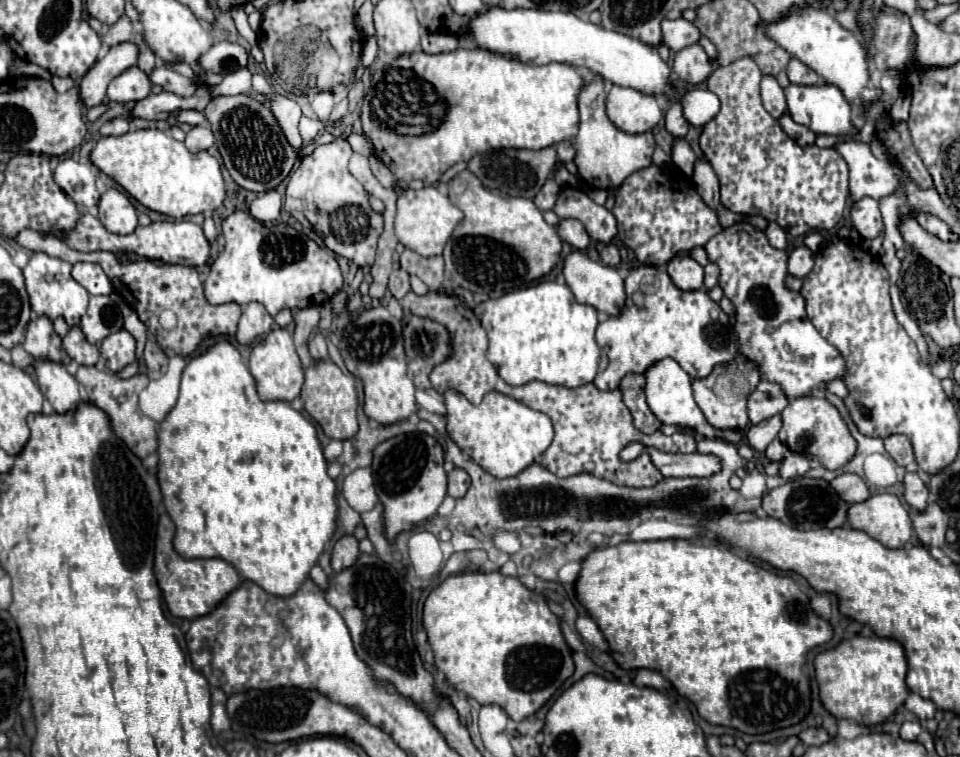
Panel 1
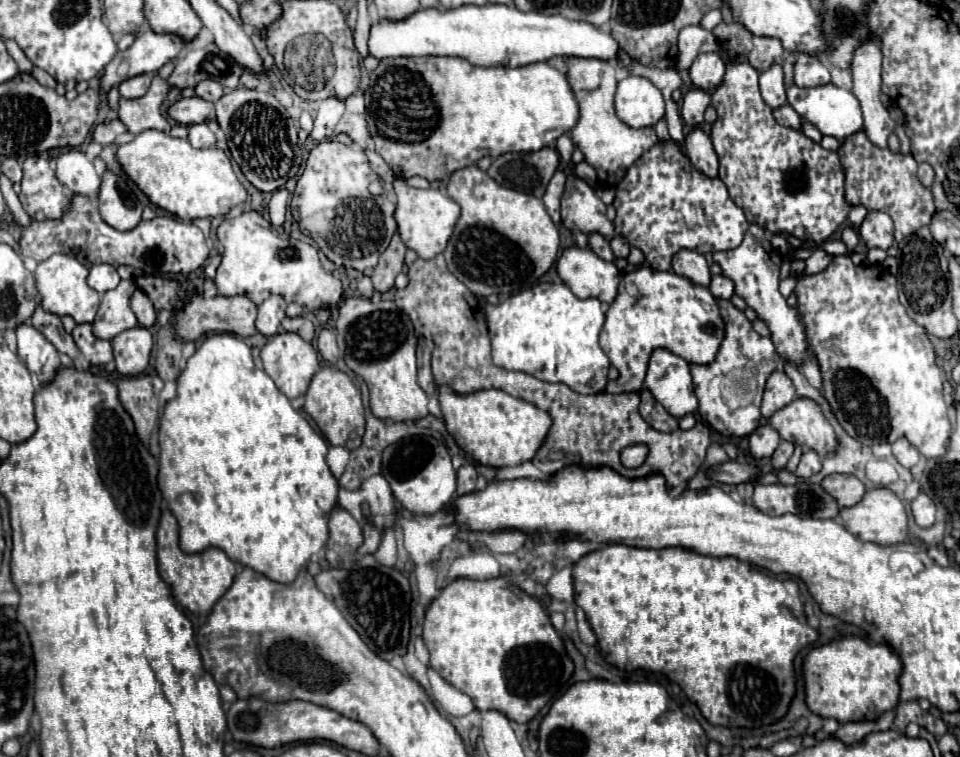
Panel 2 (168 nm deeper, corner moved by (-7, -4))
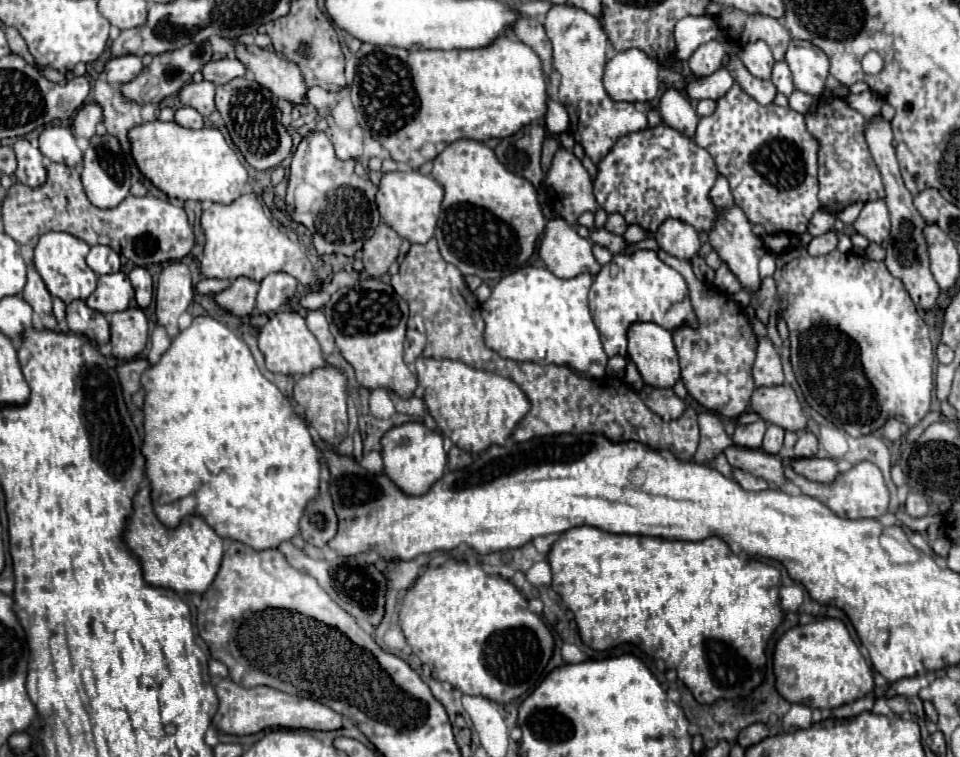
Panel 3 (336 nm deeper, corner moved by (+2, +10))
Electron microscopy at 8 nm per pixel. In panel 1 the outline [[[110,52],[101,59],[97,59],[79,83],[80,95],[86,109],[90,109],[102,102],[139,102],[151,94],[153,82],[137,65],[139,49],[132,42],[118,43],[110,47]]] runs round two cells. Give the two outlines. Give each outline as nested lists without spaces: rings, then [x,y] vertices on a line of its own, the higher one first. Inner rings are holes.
[[[129,41],[118,43],[116,46],[111,46],[109,51],[103,58],[97,59],[78,84],[86,109],[104,102],[107,99],[110,82],[138,63],[137,44]]]
[[[138,65],[128,68],[110,82],[107,88],[106,101],[139,102],[151,94],[153,82]]]

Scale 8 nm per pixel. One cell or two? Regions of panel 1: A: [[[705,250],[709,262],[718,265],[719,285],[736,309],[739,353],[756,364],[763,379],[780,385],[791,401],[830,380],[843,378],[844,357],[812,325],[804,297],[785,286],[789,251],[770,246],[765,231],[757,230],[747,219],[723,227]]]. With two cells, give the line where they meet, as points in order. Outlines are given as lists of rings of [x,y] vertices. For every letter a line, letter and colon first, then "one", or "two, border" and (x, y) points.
A: one

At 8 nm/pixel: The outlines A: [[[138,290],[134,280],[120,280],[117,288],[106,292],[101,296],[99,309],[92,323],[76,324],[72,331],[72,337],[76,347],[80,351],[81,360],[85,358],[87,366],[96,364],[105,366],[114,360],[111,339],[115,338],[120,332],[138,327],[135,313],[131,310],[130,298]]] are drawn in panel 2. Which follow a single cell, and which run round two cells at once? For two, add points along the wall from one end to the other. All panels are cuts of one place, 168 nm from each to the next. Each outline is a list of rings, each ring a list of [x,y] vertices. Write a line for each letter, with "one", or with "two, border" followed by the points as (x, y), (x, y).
A: two, border (92, 323), (91, 331), (100, 339), (107, 339), (109, 341)

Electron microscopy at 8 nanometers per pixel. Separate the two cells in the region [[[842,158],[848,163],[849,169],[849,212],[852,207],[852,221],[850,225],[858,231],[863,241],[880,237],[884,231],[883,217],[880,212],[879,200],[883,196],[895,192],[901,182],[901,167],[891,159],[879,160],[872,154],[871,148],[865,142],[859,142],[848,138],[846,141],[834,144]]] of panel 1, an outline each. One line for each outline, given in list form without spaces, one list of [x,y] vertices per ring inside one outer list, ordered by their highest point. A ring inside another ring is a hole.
[[[850,138],[832,148],[848,163],[850,204],[867,197],[879,201],[896,191],[901,182],[901,167],[895,161],[879,160],[868,144]]]
[[[862,198],[862,200],[856,201],[849,206],[849,212],[852,207],[852,221],[849,221],[850,225],[858,231],[858,234],[862,237],[863,241],[867,241],[876,237],[880,237],[884,231],[883,217],[880,212],[879,201],[874,198]]]

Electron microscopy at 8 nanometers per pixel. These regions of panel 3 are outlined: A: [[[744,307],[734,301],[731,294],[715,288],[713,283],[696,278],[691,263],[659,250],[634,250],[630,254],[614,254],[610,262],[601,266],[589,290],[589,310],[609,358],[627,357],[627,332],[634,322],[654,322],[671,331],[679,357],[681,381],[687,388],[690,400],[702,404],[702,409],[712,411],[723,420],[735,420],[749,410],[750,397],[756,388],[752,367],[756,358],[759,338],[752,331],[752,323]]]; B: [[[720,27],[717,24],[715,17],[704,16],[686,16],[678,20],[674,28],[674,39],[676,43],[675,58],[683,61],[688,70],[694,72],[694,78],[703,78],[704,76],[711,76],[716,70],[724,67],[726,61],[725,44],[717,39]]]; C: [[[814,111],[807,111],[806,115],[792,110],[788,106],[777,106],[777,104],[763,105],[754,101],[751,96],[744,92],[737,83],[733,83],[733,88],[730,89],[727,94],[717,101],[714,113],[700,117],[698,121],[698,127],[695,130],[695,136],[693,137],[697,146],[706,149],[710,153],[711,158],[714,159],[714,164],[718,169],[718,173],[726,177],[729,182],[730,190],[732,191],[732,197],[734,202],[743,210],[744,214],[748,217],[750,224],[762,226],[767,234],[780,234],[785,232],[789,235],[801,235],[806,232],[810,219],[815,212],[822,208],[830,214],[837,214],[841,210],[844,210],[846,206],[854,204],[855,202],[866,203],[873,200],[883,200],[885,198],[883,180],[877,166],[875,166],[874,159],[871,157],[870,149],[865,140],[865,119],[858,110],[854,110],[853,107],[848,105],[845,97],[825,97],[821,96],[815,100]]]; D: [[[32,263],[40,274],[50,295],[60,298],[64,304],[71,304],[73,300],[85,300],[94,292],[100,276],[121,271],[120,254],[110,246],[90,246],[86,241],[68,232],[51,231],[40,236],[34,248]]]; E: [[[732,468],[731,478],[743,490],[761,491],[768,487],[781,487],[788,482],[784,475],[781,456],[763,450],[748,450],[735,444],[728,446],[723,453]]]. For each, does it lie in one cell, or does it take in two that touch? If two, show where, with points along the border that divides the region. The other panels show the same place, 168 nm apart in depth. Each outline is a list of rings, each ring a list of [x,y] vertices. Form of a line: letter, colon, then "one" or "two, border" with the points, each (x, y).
A: two, border (657, 252), (685, 281), (697, 321), (696, 326), (684, 321), (671, 331)
B: two, border (716, 39), (710, 39), (703, 43), (684, 62)
C: two, border (804, 115), (805, 127), (817, 143), (817, 200), (821, 207)
D: two, border (90, 246), (85, 256), (85, 261), (99, 276)
E: two, border (733, 468), (739, 467), (749, 471), (757, 477), (761, 477), (769, 486)

